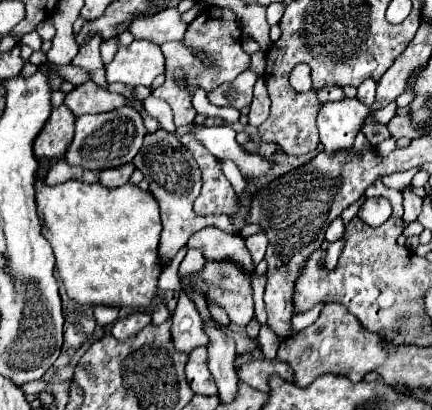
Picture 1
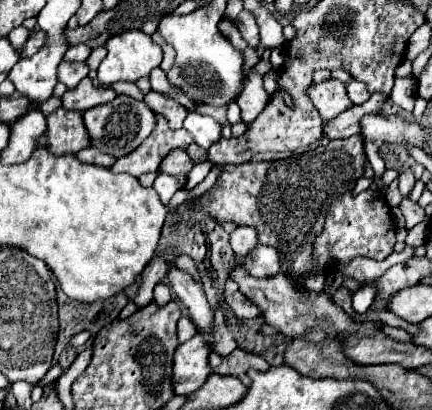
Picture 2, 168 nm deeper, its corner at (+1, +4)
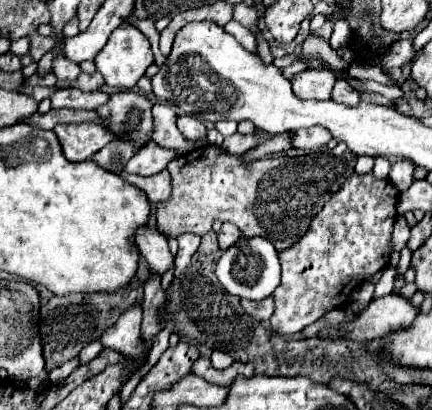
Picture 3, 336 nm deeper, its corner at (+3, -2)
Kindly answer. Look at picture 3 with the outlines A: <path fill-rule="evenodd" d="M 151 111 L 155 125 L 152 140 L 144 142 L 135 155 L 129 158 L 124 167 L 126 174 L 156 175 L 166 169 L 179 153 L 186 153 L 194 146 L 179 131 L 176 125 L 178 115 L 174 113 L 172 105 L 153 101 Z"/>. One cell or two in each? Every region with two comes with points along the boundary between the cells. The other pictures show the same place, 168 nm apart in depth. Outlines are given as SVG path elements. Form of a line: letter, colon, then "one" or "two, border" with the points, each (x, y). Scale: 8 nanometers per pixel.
A: two, border (151, 140), (162, 146), (172, 147), (179, 152)

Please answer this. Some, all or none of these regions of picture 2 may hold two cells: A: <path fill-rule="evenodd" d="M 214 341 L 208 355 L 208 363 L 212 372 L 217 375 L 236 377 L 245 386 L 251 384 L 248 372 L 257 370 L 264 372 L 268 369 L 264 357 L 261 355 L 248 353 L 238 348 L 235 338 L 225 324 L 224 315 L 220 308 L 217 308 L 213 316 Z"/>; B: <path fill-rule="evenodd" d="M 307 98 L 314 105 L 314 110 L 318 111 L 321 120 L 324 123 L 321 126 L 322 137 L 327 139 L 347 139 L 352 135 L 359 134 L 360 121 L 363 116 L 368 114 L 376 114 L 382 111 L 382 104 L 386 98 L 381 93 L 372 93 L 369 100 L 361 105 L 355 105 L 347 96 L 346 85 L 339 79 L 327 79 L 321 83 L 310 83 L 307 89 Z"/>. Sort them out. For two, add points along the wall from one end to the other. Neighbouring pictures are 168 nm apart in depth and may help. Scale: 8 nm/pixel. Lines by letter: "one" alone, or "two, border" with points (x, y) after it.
A: two, border (237, 348), (224, 356), (211, 350)
B: two, border (353, 105), (338, 113), (324, 122)

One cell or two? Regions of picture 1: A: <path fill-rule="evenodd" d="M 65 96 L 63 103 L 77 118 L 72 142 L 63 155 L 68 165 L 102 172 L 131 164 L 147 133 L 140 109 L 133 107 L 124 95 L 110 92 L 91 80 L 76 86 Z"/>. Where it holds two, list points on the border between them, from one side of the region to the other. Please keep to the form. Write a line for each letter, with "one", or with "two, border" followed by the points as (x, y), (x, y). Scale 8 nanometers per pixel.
A: two, border (131, 105), (121, 106), (105, 112), (85, 113), (76, 117)

